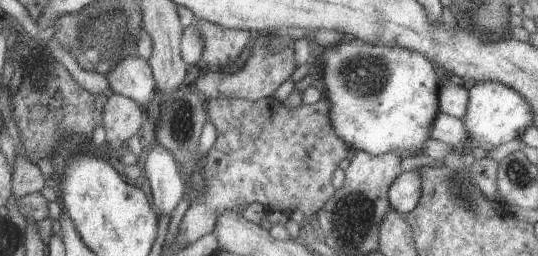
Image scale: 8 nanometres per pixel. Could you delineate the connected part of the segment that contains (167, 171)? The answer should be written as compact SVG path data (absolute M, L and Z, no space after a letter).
M158 143L147 153L143 175L150 184L154 208L162 212L162 216L172 216L184 198L185 184L176 158Z

